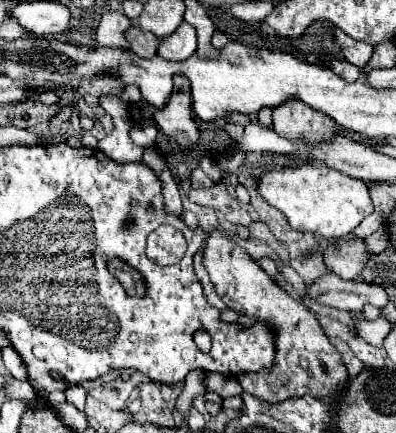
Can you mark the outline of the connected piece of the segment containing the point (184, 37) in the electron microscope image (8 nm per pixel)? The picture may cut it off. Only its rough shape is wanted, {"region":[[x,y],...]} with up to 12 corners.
{"region":[[183,21],[157,51],[169,61],[189,59],[197,49],[195,29]]}

